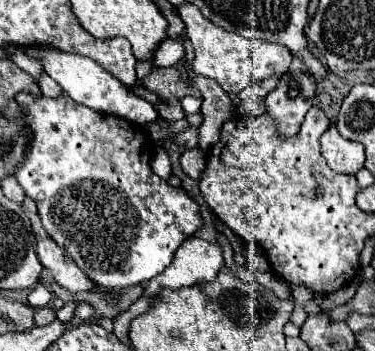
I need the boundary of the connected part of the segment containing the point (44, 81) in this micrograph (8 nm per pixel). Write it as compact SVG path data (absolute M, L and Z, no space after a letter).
M43 75L39 79L39 87L43 91L45 97L51 97L51 99L59 99L59 95L65 95L65 91L59 87L59 83L55 83L49 75Z

